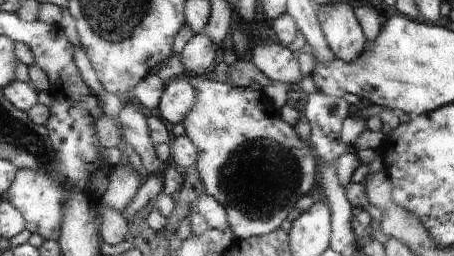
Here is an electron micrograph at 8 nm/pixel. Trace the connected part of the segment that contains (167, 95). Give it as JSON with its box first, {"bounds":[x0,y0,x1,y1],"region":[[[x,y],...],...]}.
{"bounds":[158,79,197,126],"region":[[[184,79],[171,80],[164,87],[158,109],[160,117],[170,126],[183,123],[197,101],[197,89]]]}

